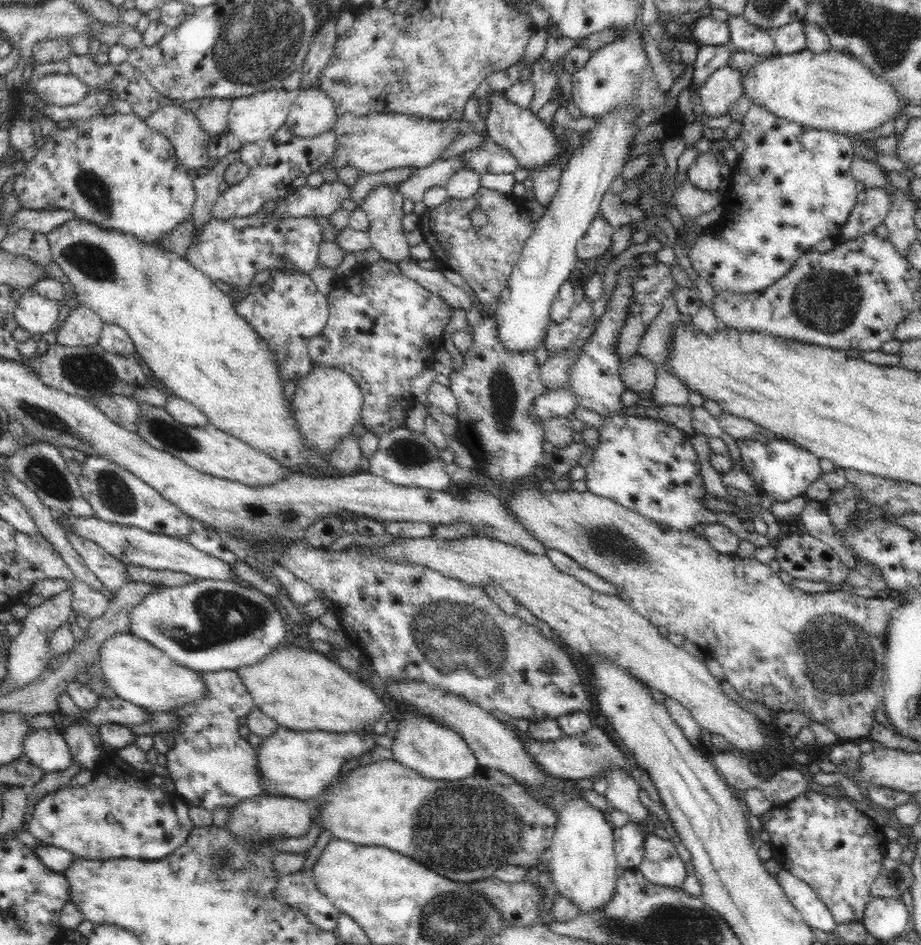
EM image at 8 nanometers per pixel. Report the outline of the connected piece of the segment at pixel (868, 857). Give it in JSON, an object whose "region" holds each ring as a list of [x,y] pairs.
{"region":[[[807,790],[783,805],[773,805],[760,816],[763,828],[768,831],[775,860],[800,880],[810,885],[820,900],[828,905],[835,925],[848,921],[861,921],[865,906],[872,900],[872,882],[882,868],[887,840],[879,827],[867,814],[856,809],[848,799],[837,799],[826,793]]]}

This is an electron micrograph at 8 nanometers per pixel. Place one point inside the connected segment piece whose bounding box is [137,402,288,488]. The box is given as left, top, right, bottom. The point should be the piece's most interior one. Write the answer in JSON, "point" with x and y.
{"point":[209,450]}

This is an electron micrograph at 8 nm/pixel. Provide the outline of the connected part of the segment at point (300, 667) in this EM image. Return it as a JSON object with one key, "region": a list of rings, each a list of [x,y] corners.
{"region":[[[290,641],[280,644],[274,647],[263,659],[260,659],[259,663],[251,664],[250,666],[240,667],[235,670],[238,676],[242,679],[242,684],[248,689],[250,695],[252,695],[254,704],[266,715],[276,721],[276,724],[282,725],[288,729],[296,730],[321,730],[326,732],[364,732],[364,730],[382,729],[383,723],[389,719],[389,714],[382,701],[382,695],[371,684],[361,681],[358,676],[352,674],[351,671],[341,667],[335,660],[332,660],[330,656],[320,653],[318,651],[312,652],[312,650],[306,649],[306,647],[295,646]]]}

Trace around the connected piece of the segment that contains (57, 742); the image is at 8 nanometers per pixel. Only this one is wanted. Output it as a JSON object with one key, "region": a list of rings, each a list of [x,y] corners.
{"region":[[[30,729],[24,737],[24,755],[45,773],[58,772],[74,764],[60,729]]]}

